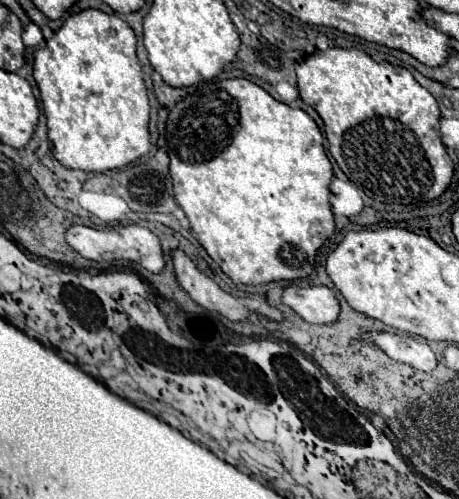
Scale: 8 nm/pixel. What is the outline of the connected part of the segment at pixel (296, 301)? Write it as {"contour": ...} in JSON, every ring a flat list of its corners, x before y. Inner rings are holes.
{"contour":[[290,285,282,291,282,303,308,323,332,323,338,317,340,305,328,287,298,287]]}

